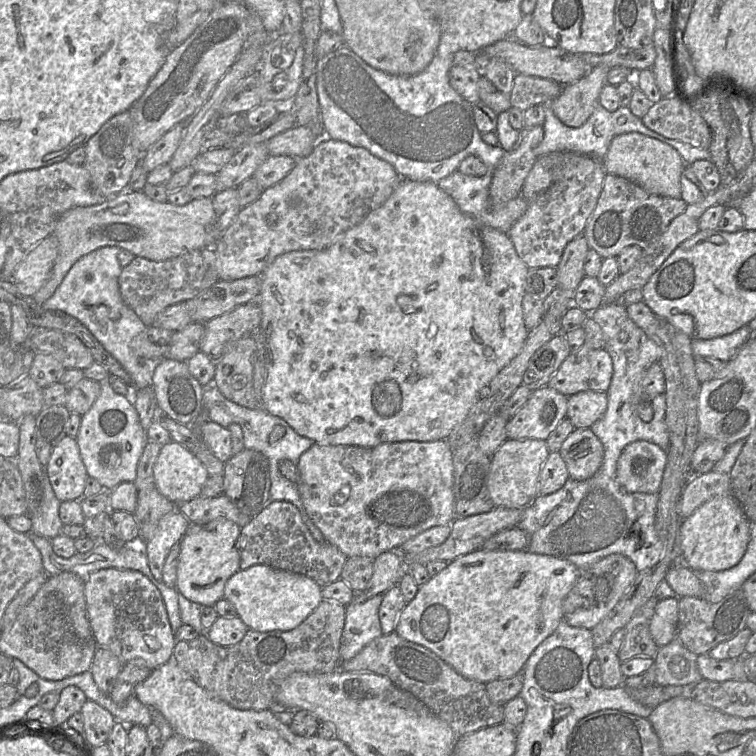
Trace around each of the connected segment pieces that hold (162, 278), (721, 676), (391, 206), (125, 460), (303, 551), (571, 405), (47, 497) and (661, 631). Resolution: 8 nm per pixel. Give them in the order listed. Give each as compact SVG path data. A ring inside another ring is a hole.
M203 247L163 261L135 256L130 264L122 268L118 284L123 302L147 327L153 325L156 316L168 306L195 297L218 280L214 247Z
M704 654L698 656L697 666L702 678L709 681L747 680L742 658L715 660Z
M402 178L393 193L381 206L372 210L359 224L340 234L333 244L322 249L296 250L281 254L260 275L261 289L256 300L262 310L260 330L267 355L267 377L262 391L262 407L268 413L285 420L298 435L309 438L314 443L320 445L353 445L373 448L380 444L393 442L446 440L453 430L468 416L470 409L477 402L490 381L520 352L525 342L528 330L524 324L522 298L525 294L525 281L528 269L526 264L517 255L513 243L506 233L486 226L472 216L463 213L453 198L440 189L437 183Z
M111 374L99 381L100 393L91 408L81 416L76 438L87 474L95 478L106 491L124 482L134 482L137 464L149 439L142 428L134 405L126 396L113 391Z
M270 501L248 524L240 528L238 538L240 570L256 564L301 574L312 579L321 588L340 579L347 560L336 546L318 542L302 520L297 507L287 501Z
M582 391L567 398L566 418L577 428L590 428L607 409L607 394L601 391Z
M44 467L44 472L42 472L42 485L43 485L43 500L41 502L41 505L31 516L29 516L32 522L31 532L34 532L40 536L43 536L51 540L55 536L60 534L60 530L63 526L63 523L59 517L59 507L61 501L56 497L52 489L48 476L45 472L45 467Z
M679 597L659 600L650 622L650 634L658 648L677 637Z

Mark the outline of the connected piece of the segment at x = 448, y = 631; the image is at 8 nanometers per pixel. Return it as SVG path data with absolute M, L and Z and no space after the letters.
M476 550L467 555L459 557L448 563L436 576L431 577L427 583L418 588L415 598L406 603L404 609L398 616L395 633L401 638L418 644L432 651L440 659L446 662L462 677L487 684L495 680L512 678L523 672L523 669L533 651L559 626L563 621L563 601L574 586L580 570L571 562L558 559L549 555L531 553L528 550L519 551L484 551Z

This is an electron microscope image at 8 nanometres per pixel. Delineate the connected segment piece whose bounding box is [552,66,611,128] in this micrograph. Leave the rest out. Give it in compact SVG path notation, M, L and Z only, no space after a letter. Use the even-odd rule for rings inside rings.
M597 66L580 80L562 85L561 93L552 100L552 110L555 116L566 126L577 128L583 125L594 111L595 103L606 82L611 68Z

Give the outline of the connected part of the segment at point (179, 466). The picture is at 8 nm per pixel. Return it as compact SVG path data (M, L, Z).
M173 440L161 447L153 473L157 490L175 505L200 496L209 476L195 454Z

